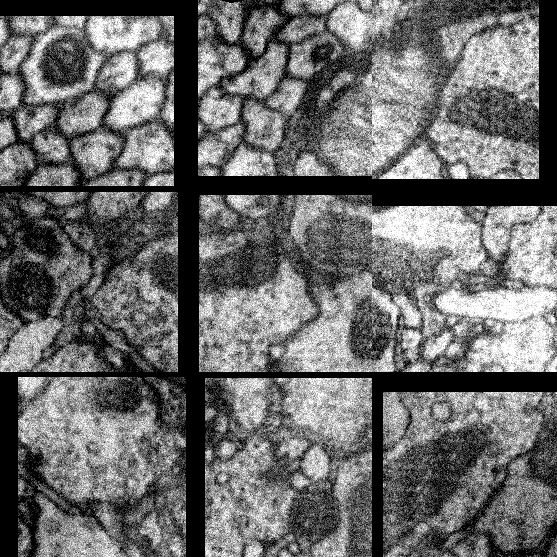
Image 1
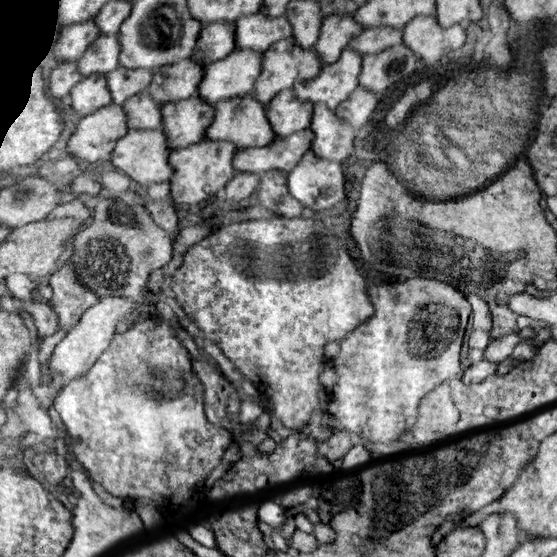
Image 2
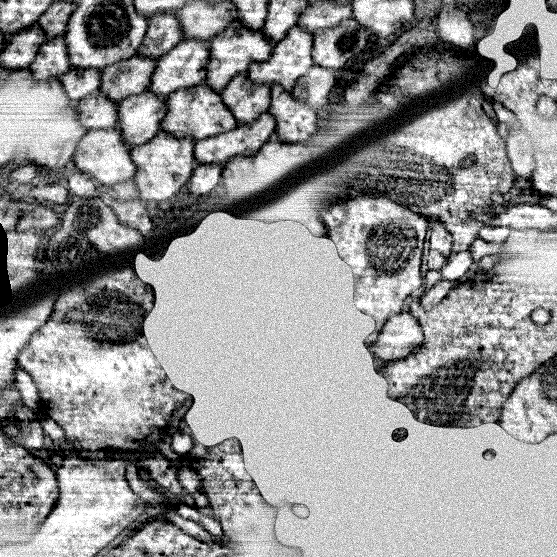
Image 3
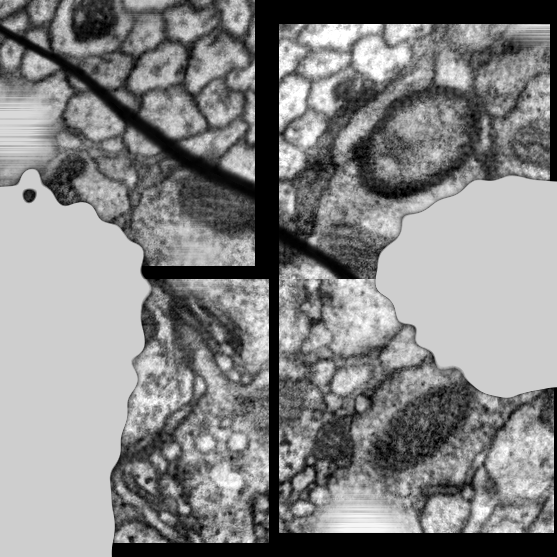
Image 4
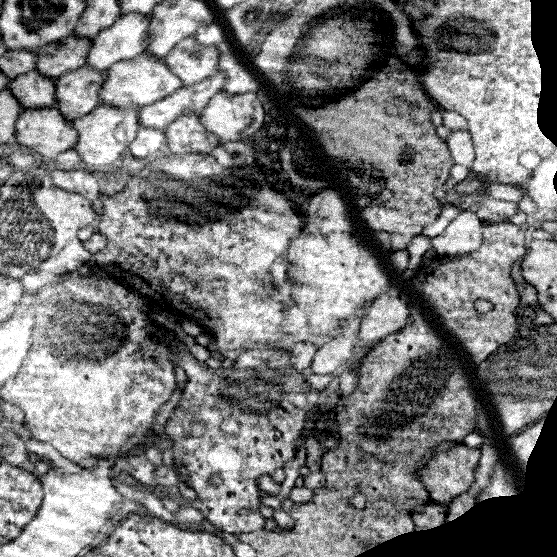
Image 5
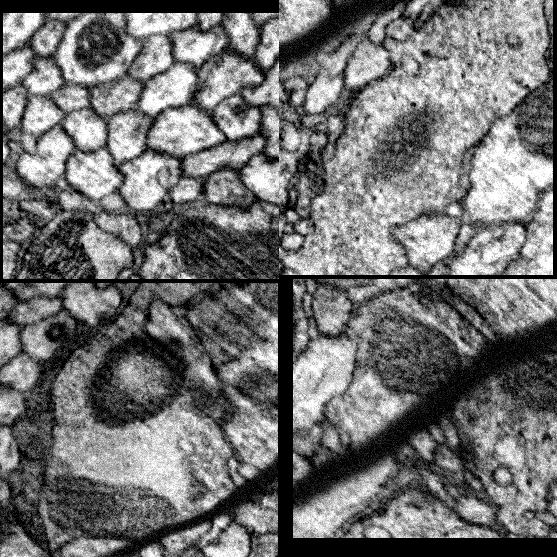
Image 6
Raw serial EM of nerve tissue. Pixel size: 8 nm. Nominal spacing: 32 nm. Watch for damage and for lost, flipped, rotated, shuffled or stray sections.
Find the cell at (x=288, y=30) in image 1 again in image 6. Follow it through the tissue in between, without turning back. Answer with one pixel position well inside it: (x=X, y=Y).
(x=25, y=315)

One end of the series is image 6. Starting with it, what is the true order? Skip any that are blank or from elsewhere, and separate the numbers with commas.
6, 5, 4, 3, 2, 1

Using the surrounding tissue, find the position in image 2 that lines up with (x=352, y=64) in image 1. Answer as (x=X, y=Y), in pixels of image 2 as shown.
(x=426, y=77)

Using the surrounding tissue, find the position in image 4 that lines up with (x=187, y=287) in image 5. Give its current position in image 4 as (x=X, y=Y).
(x=222, y=292)

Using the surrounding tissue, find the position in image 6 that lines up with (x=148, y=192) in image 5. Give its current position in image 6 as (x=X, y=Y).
(x=185, y=239)

